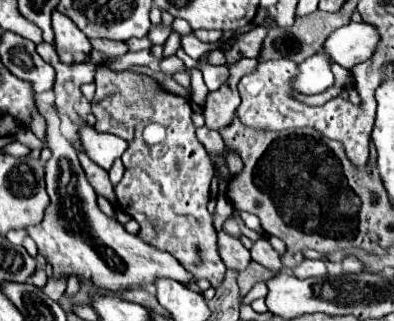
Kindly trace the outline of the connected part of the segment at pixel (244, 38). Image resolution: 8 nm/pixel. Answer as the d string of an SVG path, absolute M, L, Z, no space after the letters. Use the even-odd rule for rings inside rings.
M256 25L248 33L242 33L234 41L234 45L224 53L226 55L226 61L228 63L236 63L242 57L258 57L260 47L262 47L262 41L266 37L266 31L268 29L264 25Z

